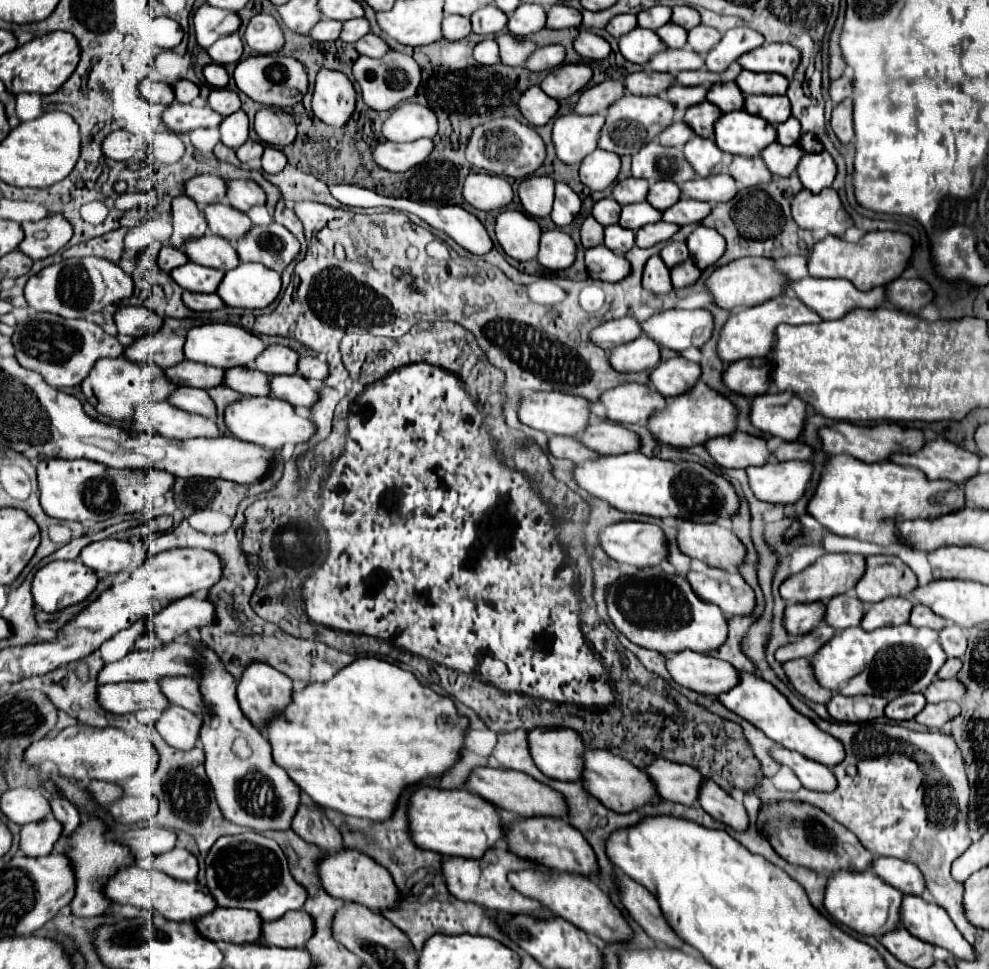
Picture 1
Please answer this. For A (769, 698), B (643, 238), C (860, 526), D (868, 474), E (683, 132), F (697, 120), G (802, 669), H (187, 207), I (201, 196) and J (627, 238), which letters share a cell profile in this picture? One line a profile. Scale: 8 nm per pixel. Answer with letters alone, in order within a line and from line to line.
A
B
C D
E
F
G
H
I
J

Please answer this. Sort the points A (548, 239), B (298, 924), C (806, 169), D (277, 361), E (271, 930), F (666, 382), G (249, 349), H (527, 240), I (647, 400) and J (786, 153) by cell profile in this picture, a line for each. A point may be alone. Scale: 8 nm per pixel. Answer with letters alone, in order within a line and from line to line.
A
B E
C
D
F
G
H
I
J

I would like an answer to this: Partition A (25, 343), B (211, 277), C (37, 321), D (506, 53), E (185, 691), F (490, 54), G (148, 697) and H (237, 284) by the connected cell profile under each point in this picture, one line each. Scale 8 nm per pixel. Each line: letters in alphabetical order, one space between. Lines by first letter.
A C
B
D
E
F
G
H

